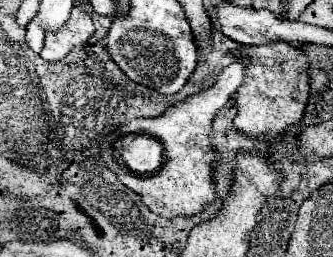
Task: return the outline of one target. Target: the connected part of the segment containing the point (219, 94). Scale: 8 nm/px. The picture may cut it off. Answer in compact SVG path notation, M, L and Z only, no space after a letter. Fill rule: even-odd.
M235 59L229 67L225 67L215 83L209 89L199 91L193 97L183 99L181 103L175 103L173 107L169 107L161 117L139 117L133 119L129 123L125 123L121 129L113 131L103 143L103 147L109 149L109 145L115 139L121 139L127 133L153 133L155 139L161 141L161 145L165 147L165 161L163 167L159 171L155 171L151 175L151 179L139 179L139 175L127 171L125 167L119 165L107 165L109 169L113 169L113 173L117 175L117 179L131 189L133 193L137 193L143 201L143 205L165 217L165 219L175 219L175 217L189 217L189 215L197 215L201 213L209 203L213 203L217 199L215 195L215 183L213 183L213 167L219 163L219 155L217 149L211 143L211 133L213 133L213 119L217 115L217 111L229 101L229 97L237 91L237 87L241 85L241 79L245 77L245 59Z

